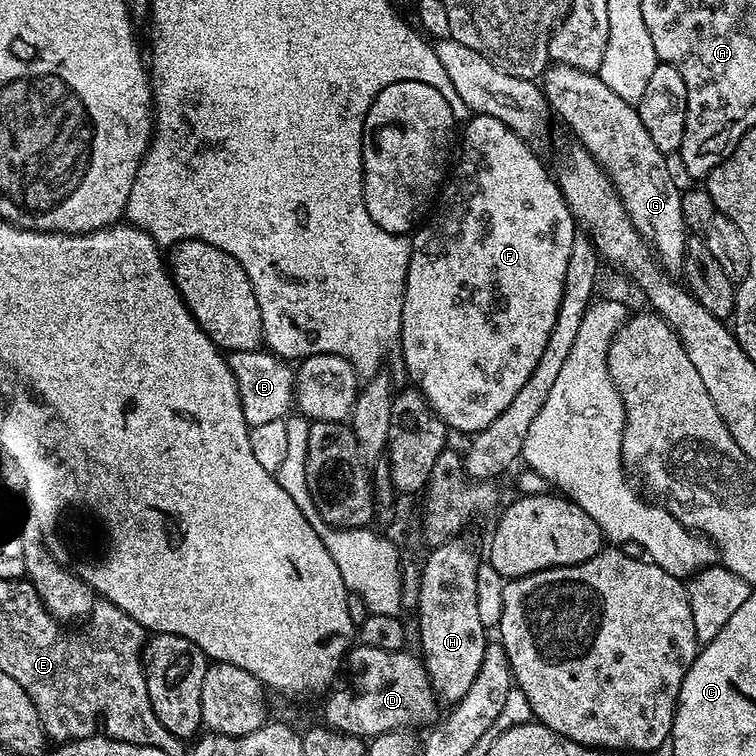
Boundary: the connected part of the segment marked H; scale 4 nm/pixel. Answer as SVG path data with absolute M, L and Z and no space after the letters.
M468 534L455 536L445 544L427 553L424 569L419 569L420 593L414 605L420 611L419 655L428 671L432 690L441 701L460 700L474 686L478 666L486 646L490 643L482 621L478 619L478 566L482 556L476 553L476 544Z

